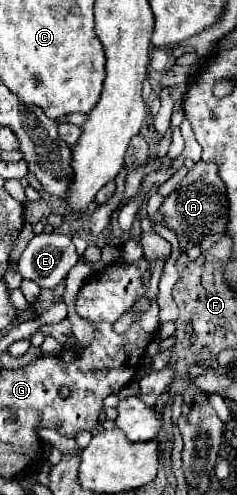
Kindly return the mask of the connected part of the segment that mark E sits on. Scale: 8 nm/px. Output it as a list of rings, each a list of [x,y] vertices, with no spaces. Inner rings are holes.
[[[36,234],[18,260],[22,278],[36,282],[40,288],[56,288],[66,274],[78,264],[80,256],[70,240],[62,234]]]

